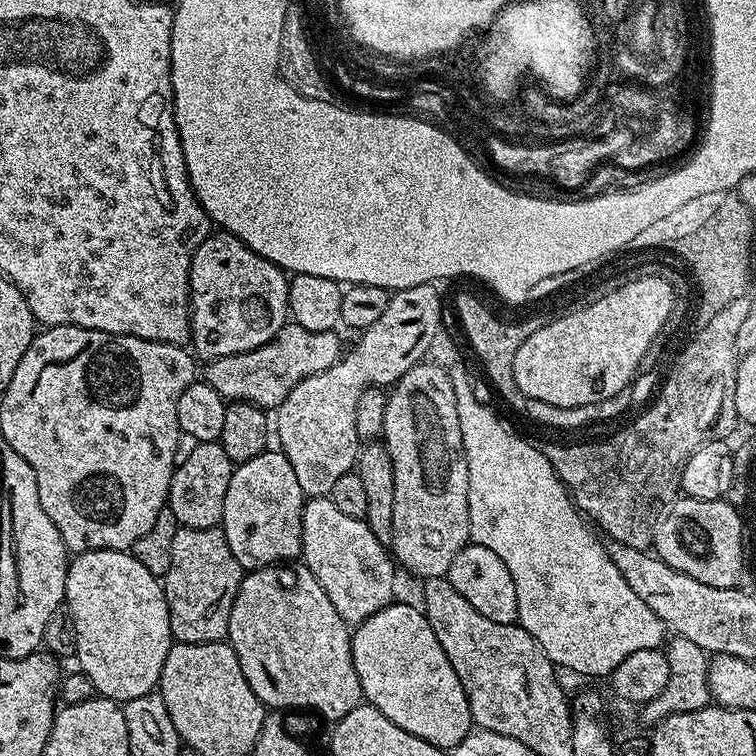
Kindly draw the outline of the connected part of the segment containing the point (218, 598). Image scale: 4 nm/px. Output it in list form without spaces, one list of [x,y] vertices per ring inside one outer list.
[[[177,527],[174,550],[170,550],[170,570],[162,577],[173,641],[177,644],[221,643],[227,637],[230,610],[245,575],[245,569],[240,567],[238,558],[234,558],[219,527]]]

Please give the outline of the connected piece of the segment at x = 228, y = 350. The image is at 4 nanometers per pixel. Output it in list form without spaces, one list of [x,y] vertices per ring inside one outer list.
[[[213,231],[198,246],[192,259],[188,287],[190,296],[190,315],[192,318],[191,347],[201,361],[216,360],[220,356],[252,352],[258,346],[270,342],[289,323],[288,282],[290,276],[274,262],[262,258],[250,246],[246,246],[229,232]]]

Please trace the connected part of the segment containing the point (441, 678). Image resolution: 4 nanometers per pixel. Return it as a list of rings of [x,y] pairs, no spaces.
[[[393,602],[378,610],[378,614],[355,625],[352,632],[352,657],[354,670],[358,670],[363,699],[382,714],[386,714],[386,718],[390,718],[394,726],[402,726],[402,730],[445,750],[461,744],[468,733],[473,731],[466,690],[462,690],[462,682],[458,682],[458,674],[454,674],[450,658],[446,658],[438,638],[434,638],[430,622],[417,605],[415,608],[412,604]]]

